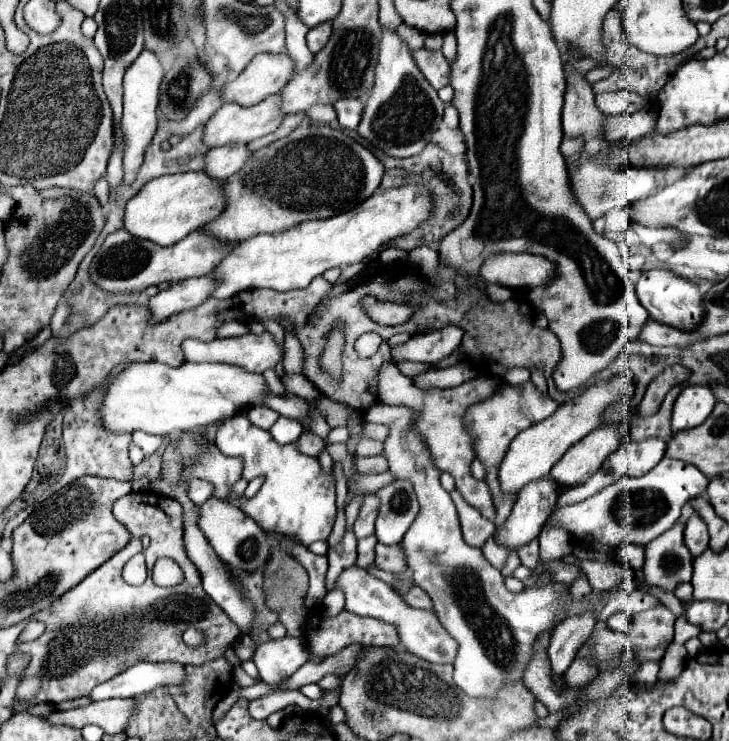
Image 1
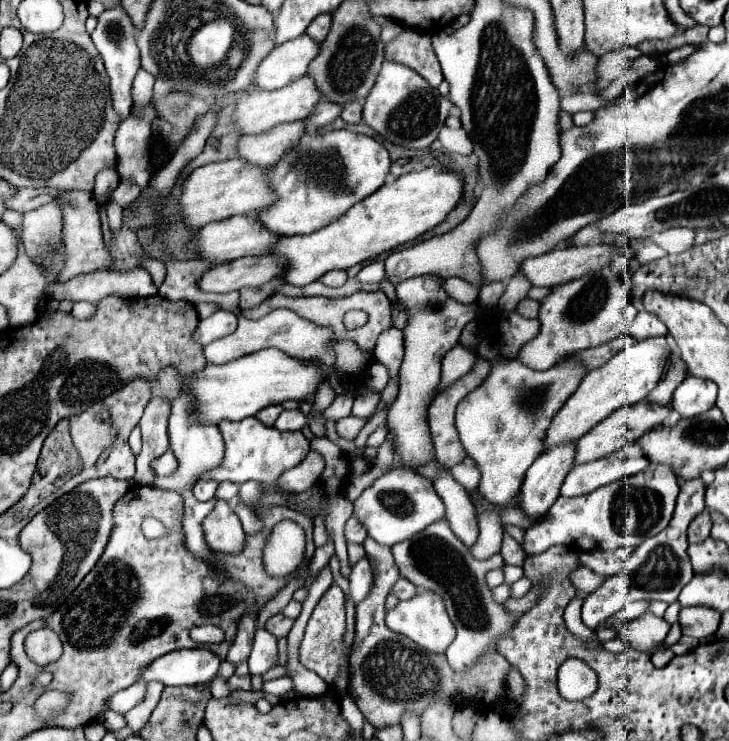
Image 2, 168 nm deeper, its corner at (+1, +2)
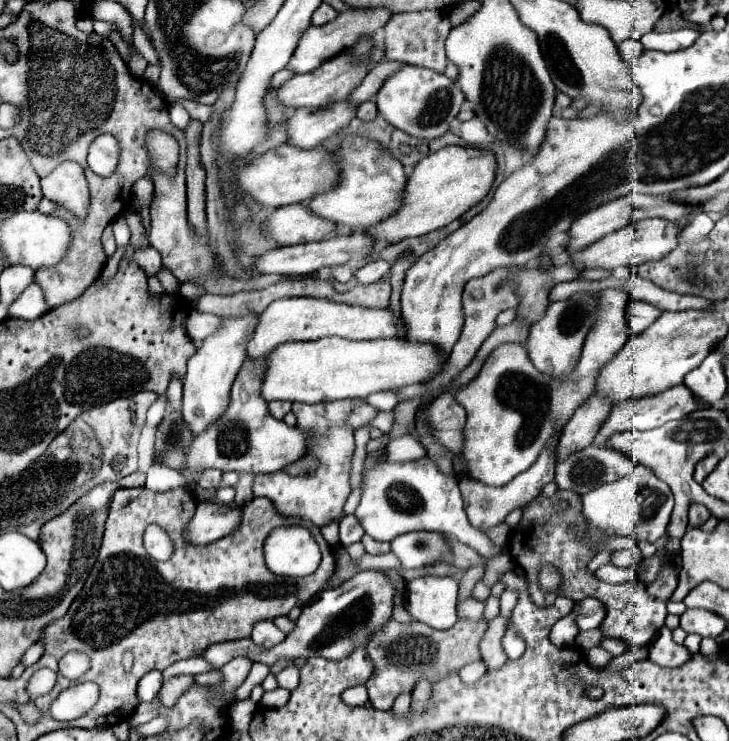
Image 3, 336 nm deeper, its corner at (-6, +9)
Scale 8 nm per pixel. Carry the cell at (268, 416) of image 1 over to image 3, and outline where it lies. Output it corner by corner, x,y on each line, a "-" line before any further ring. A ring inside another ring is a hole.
271,401
269,411
271,411
271,415
275,419
283,419
291,411
291,403
287,403
287,401

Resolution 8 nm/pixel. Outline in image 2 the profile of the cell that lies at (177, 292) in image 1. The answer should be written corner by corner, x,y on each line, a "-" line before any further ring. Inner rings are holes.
244,256
210,268
196,284
202,292
230,292
242,286
260,286
272,278
276,278
276,262
272,258

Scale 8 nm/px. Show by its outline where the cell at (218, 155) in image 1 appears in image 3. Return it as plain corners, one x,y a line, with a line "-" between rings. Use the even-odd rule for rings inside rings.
349,101
333,103
325,109
295,109
287,119
287,133
291,135
291,143
295,147
319,147
325,139
337,135
345,129
357,113
357,105

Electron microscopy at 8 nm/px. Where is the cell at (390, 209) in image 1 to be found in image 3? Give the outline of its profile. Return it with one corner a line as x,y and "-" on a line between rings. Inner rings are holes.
443,147
425,159
421,159
407,181
403,207
383,223
365,229
379,245
397,243
407,237
427,235
435,229
449,225
459,219
473,205
481,203
493,187
497,171
497,159
491,149
473,149
473,147

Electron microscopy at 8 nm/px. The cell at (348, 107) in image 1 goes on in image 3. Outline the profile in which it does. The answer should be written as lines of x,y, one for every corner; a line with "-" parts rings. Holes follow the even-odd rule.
365,101
365,103
361,103
361,105
359,105
359,111
357,111
357,117
359,117
361,121
371,121
371,119
375,119
375,117
377,117
377,105
375,105
375,101

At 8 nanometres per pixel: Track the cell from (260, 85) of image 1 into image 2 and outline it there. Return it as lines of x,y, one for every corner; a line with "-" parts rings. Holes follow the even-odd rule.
306,34
276,46
258,66
254,84
258,90
276,90
302,78
308,70
308,62
316,56
320,44
310,42

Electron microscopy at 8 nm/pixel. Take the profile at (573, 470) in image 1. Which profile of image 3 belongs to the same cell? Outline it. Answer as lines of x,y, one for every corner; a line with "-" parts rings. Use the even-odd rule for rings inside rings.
683,383
675,385
675,387
669,387
667,391
661,391
661,393
655,393
655,395
647,395
643,399
627,399
627,403
617,403
613,407
609,419
603,423
601,431
595,437
595,445
599,445
599,447
605,445
605,439
609,439
609,435
613,435
613,433
627,431
627,429
639,429
639,431
655,429
655,427
665,425
667,421
681,419
685,415
691,415
697,409
709,409
709,407
711,407
709,403
705,403
703,399
693,395

